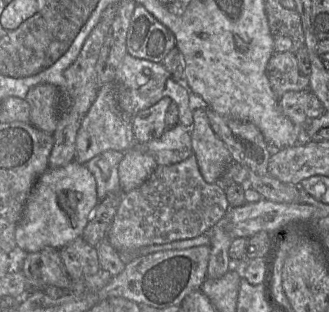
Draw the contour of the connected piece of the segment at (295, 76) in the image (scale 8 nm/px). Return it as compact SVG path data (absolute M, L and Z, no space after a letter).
M275 52L266 66L270 86L279 98L288 91L309 89L309 76L303 75L298 68L295 53Z

